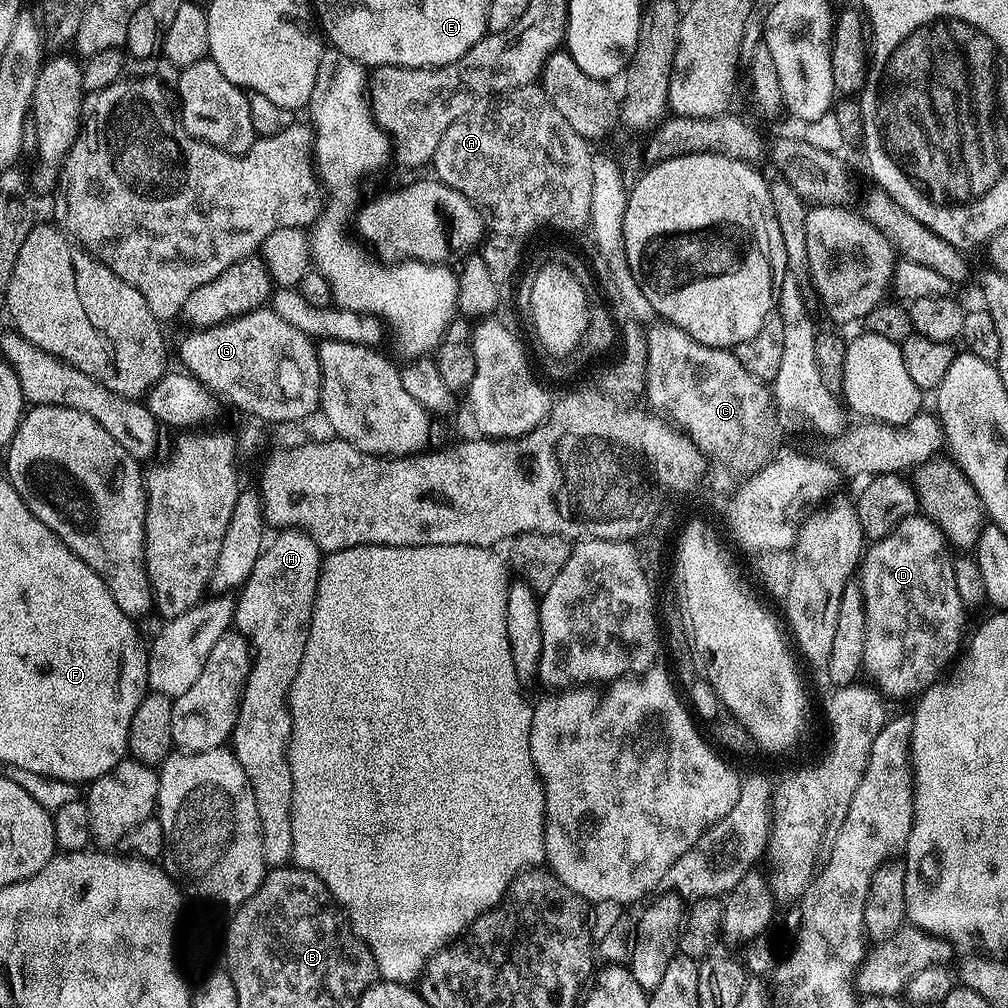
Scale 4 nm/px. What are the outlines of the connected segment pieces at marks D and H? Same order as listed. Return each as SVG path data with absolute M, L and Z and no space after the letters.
M917 514L905 518L885 540L875 541L861 559L858 583L866 610L863 671L866 676L868 672L867 679L889 701L919 697L931 684L941 679L942 673L957 659L961 651L962 641L965 639L966 609L962 598L958 598L958 586L954 586L953 557L947 556L948 552L950 553L950 548L940 528L927 516Z
M280 530L275 533L276 536L267 541L264 545L264 551L260 553L258 562L254 562L248 569L248 579L244 581L239 589L240 596L236 600L236 614L234 617L235 631L245 637L250 645L251 664L248 670L248 677L244 683L244 693L240 696L240 709L236 711L236 724L232 727L230 737L230 751L236 756L238 762L242 766L242 770L246 770L246 778L250 782L250 786L254 790L254 802L258 806L258 818L262 826L262 850L264 851L264 863L269 869L287 865L292 858L292 839L290 838L290 806L292 805L292 779L290 778L290 770L288 766L288 743L290 742L290 734L292 733L292 720L288 717L288 691L294 682L294 674L298 674L298 666L302 662L302 650L306 650L306 638L308 637L308 623L312 617L312 607L316 601L316 591L320 585L320 566L322 563L322 553L320 547L310 539L308 535L299 530Z

